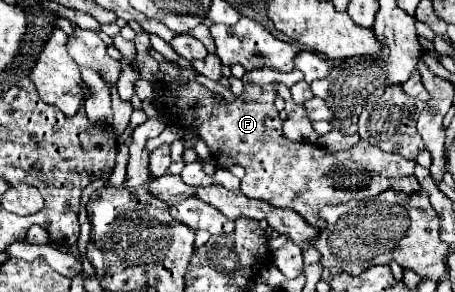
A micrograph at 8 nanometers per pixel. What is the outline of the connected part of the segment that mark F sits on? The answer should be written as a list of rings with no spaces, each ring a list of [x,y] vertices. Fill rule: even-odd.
[[[178,78],[160,84],[160,114],[166,124],[198,134],[220,168],[232,164],[244,166],[246,176],[240,190],[246,196],[266,200],[272,206],[290,208],[314,228],[326,226],[326,222],[318,218],[318,212],[328,204],[338,206],[352,198],[374,198],[388,188],[404,194],[420,192],[420,184],[414,176],[416,160],[384,152],[366,140],[342,152],[328,152],[318,144],[288,140],[282,132],[278,110],[274,108],[276,90],[272,84],[244,84],[244,92],[232,102],[218,102],[194,80],[182,82]]]

